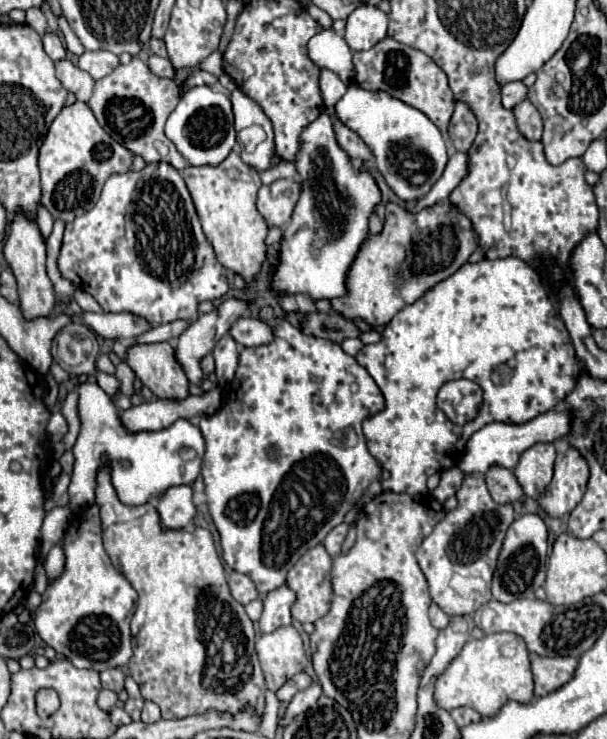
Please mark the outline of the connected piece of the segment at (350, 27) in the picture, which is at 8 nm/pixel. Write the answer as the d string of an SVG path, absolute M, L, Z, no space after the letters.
M357 6L347 18L345 42L353 52L369 50L387 36L387 22L387 14L381 12L377 6Z

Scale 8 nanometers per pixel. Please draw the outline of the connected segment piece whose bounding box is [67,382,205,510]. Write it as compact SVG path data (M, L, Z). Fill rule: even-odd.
M83 382L79 386L79 420L81 430L77 442L73 446L75 454L75 468L71 474L69 484L69 510L75 508L89 508L95 502L95 476L103 462L111 466L111 482L117 490L121 502L129 506L139 506L149 502L153 496L163 494L169 486L193 482L199 474L201 456L205 452L205 442L201 430L193 426L189 420L179 418L169 428L155 430L155 432L129 432L115 408L113 398L109 398L97 382ZM183 448L193 448L197 456L189 462L181 458Z

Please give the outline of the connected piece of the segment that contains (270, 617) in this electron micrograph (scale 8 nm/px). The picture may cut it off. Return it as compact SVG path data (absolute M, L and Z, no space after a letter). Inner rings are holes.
M279 586L263 596L263 614L259 618L261 632L273 632L281 626L291 624L291 606L295 602L295 594L289 586Z

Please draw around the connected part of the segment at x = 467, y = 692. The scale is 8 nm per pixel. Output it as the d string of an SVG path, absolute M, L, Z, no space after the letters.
M501 632L483 636L481 640L469 640L463 646L461 654L449 664L447 672L441 678L437 678L435 698L437 704L445 710L469 706L481 716L495 716L501 710L501 706L509 700L521 704L535 700L533 688L535 684L525 640L517 634Z

